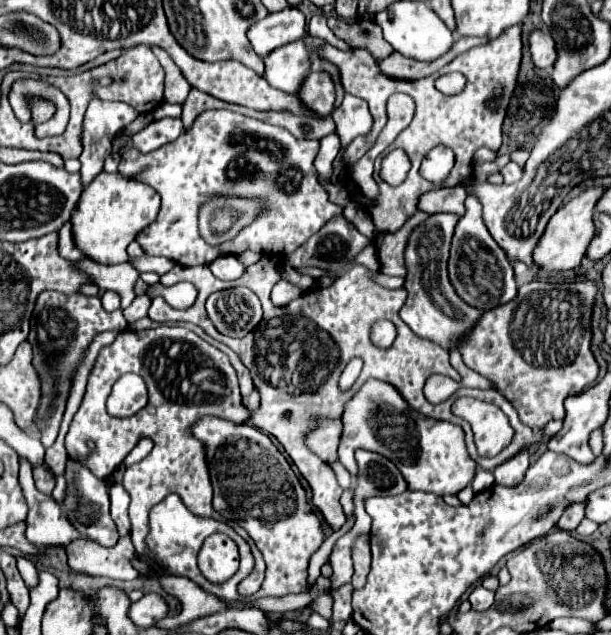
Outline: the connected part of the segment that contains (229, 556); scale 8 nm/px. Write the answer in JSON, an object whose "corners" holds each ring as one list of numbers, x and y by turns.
{"corners":[[226,534,208,536,198,554,198,566,212,582,228,580,238,570,238,560,238,546]]}

